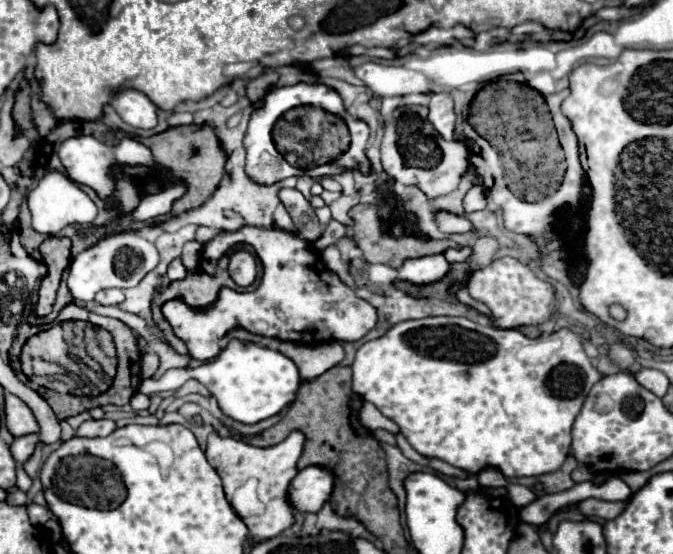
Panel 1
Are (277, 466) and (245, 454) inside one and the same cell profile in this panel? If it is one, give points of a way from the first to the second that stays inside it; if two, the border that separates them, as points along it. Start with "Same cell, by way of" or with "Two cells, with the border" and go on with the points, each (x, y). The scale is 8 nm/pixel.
Same cell, by way of (261, 461)

